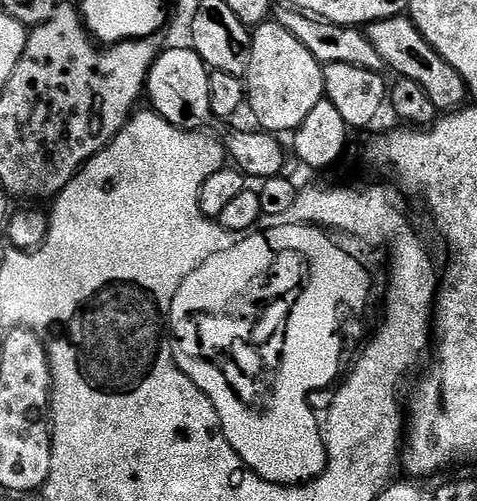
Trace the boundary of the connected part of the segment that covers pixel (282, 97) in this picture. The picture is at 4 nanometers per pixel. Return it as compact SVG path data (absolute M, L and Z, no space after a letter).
M266 22L258 24L252 29L253 45L251 46L251 66L248 76L244 77L247 93L248 111L253 111L253 116L258 120L260 127L270 134L292 133L301 125L303 118L311 114L315 102L326 99L325 94L325 69L321 63L291 34L280 22Z

